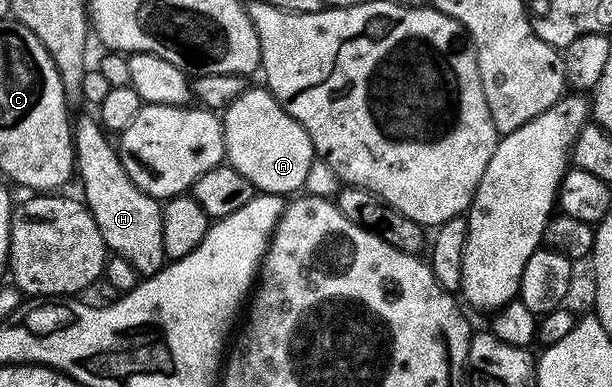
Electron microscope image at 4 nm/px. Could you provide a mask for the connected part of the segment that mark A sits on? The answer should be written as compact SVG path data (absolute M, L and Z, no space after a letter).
M249 87L224 110L222 127L226 162L256 190L282 197L296 194L307 181L316 151L310 135L281 106L268 88Z

